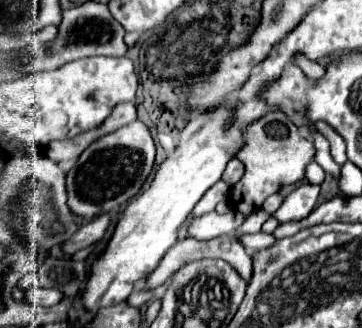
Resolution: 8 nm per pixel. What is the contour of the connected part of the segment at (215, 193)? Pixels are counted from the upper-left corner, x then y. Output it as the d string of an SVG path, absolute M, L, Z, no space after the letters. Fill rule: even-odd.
M216 182L216 186L212 186L212 188L202 196L202 200L194 206L192 214L198 216L198 214L204 214L204 212L214 210L216 204L222 202L222 200L228 196L228 190L230 190L228 184L224 184L224 182Z

